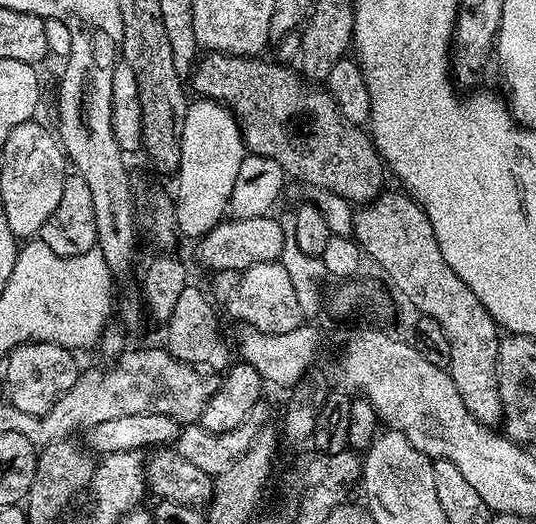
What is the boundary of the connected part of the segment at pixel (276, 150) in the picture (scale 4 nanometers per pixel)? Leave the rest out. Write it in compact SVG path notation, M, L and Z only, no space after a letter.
M211 51L196 60L191 81L200 98L213 99L230 108L236 115L246 148L252 154L273 158L290 180L298 179L309 187L330 191L354 205L371 203L386 186L387 167L368 130L345 122L328 90L306 81L292 66L276 61L268 63L265 57L225 55L221 51Z

